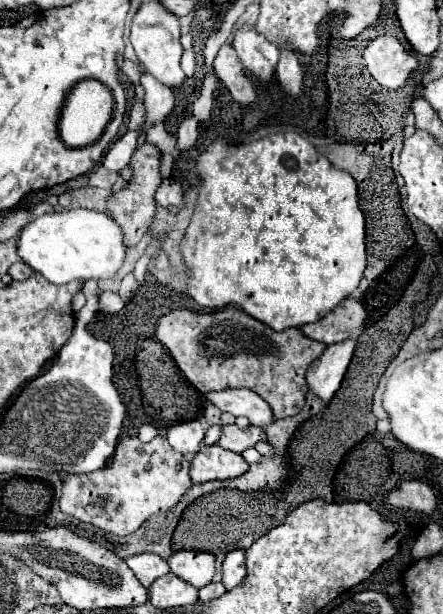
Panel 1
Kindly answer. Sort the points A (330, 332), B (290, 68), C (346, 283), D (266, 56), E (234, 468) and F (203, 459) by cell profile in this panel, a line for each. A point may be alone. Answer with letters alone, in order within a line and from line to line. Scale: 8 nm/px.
A
B
C
D
E F

